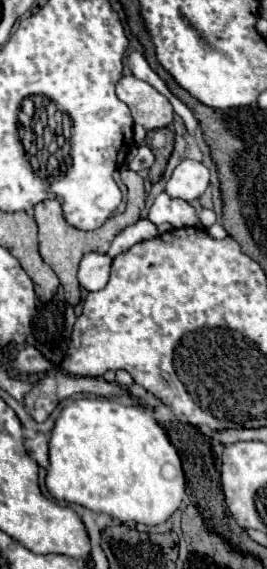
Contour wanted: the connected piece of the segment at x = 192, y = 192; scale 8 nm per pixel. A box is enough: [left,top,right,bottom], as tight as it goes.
[165,160,209,202]

